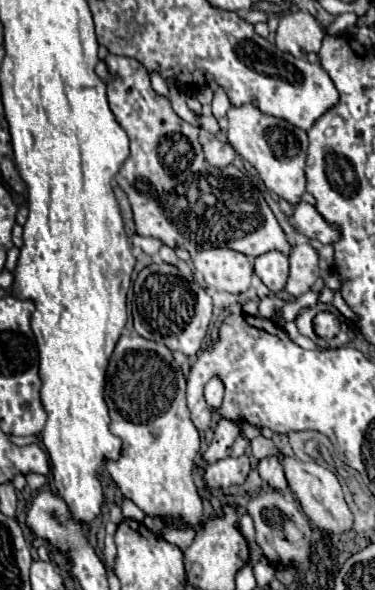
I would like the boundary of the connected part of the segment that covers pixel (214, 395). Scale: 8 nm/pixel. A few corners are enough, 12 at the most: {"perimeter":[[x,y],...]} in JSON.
{"perimeter":[[214,375],[206,389],[206,403],[222,405],[224,387],[222,379]]}

